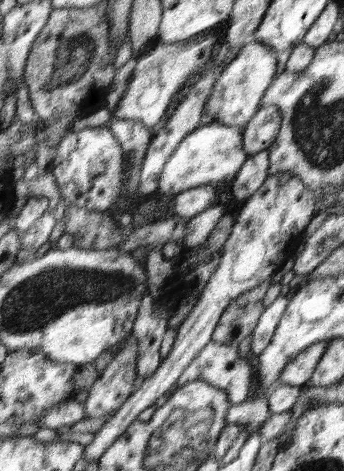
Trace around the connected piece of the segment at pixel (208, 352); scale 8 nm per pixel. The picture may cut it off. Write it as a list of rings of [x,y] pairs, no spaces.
[[[210,340],[208,346],[196,356],[194,361],[185,369],[184,375],[180,377],[175,386],[181,388],[189,382],[195,380],[205,380],[207,383],[226,391],[227,398],[233,404],[239,404],[241,401],[249,398],[249,391],[255,390],[257,384],[257,372],[249,364],[245,356],[238,356],[237,344],[219,344]]]

